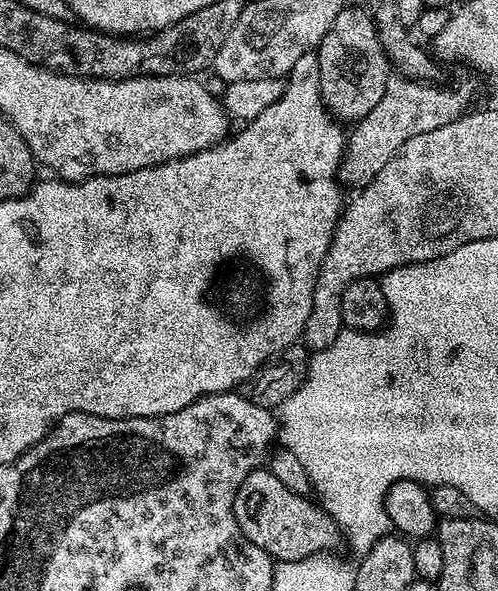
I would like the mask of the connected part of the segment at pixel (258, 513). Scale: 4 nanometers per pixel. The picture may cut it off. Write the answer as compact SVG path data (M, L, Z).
M265 467L256 469L240 486L234 499L234 513L248 542L256 542L275 562L303 560L334 550L340 541L338 523L313 499L296 494Z

